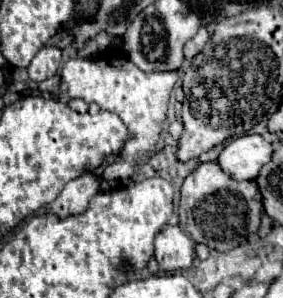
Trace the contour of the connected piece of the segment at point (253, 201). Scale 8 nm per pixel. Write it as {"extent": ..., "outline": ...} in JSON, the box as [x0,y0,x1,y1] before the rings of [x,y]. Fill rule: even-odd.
{"extent":[180,162,262,250],"outline":[[[216,162],[200,164],[186,176],[180,196],[180,226],[194,240],[210,246],[212,250],[232,250],[256,234],[262,216],[262,196],[254,180],[238,182],[222,172]]]}

